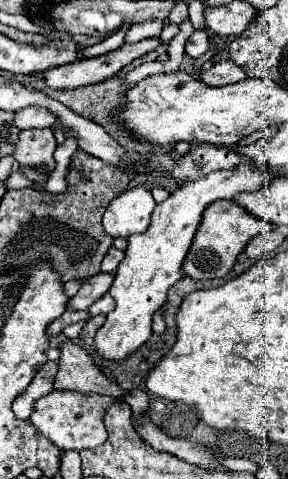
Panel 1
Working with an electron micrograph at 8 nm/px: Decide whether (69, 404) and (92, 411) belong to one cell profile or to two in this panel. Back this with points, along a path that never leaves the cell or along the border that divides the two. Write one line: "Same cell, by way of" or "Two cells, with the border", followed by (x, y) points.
Same cell, by way of (84, 402)

